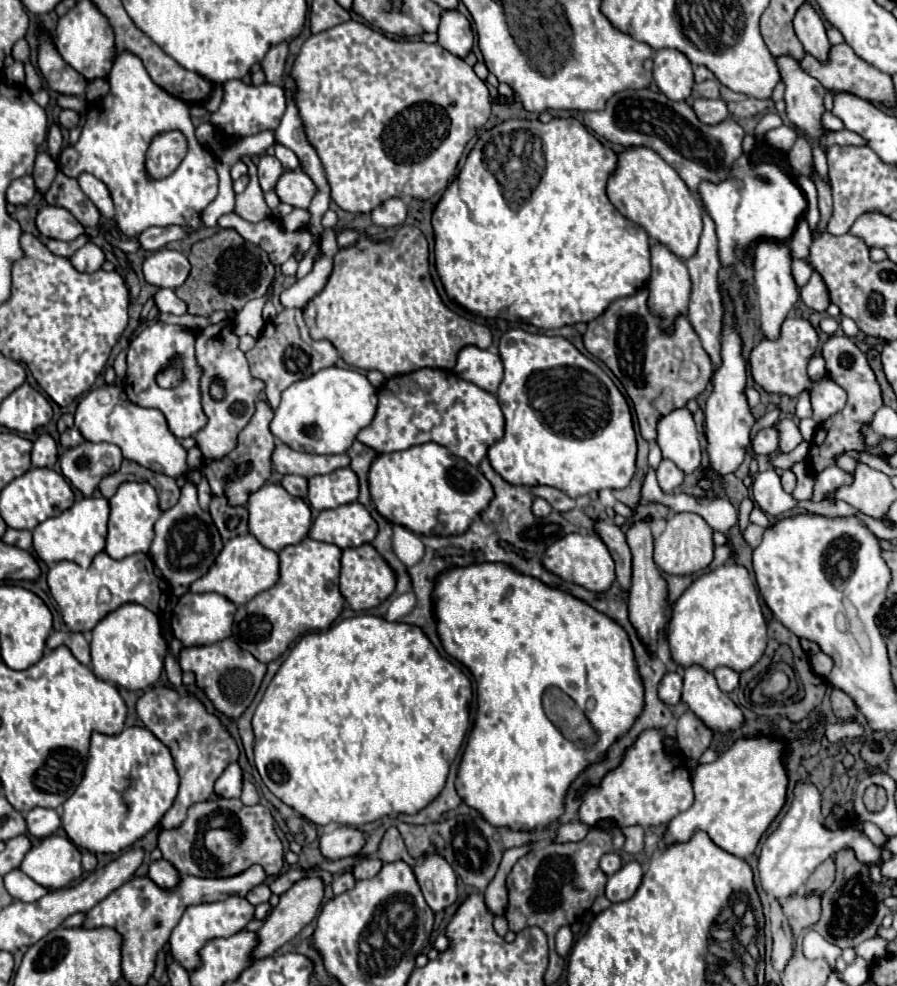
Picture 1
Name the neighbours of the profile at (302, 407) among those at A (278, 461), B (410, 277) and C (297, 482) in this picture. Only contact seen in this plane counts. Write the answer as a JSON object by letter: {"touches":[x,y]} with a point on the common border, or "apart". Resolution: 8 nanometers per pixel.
{"A":{"touches":[307,451]},"B":{"touches":[357,369]},"C":"apart"}

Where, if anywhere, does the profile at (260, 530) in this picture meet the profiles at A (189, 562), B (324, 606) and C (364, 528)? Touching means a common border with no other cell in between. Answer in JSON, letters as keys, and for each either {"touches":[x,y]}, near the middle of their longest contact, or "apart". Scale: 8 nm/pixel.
{"A":"apart","B":{"touches":[293,543]},"C":{"touches":[310,524]}}

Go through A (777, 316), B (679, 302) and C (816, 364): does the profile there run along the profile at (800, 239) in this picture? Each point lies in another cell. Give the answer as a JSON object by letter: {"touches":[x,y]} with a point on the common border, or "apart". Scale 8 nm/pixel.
{"A":{"touches":[790,249]},"B":"apart","C":"apart"}

